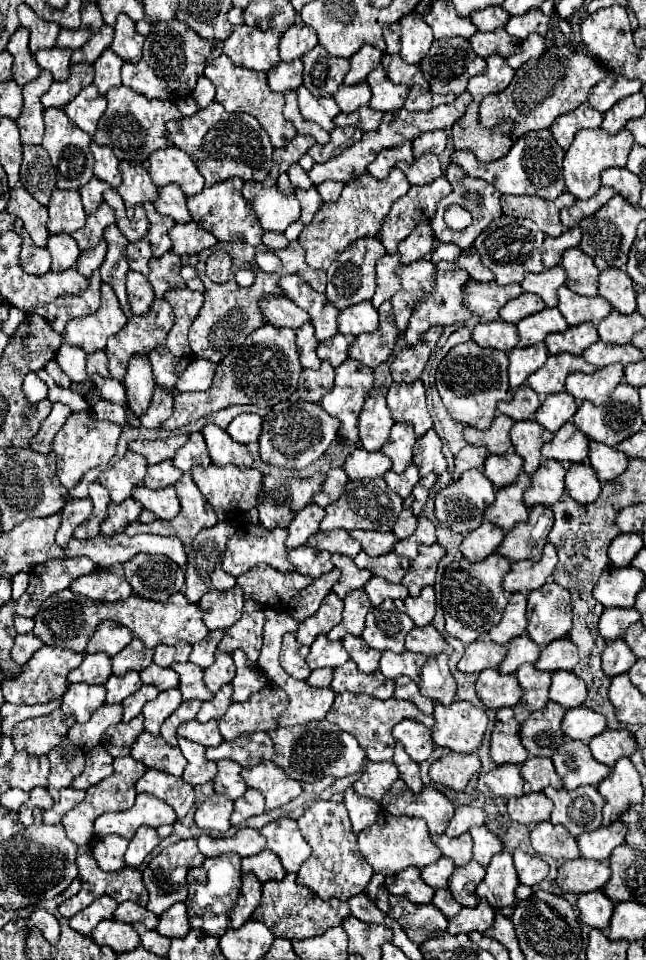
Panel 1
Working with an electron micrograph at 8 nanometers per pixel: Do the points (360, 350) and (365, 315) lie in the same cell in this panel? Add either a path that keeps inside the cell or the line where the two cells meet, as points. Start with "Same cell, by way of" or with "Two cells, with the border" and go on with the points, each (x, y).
Two cells, with the border (355, 337), (363, 333), (374, 332), (374, 330), (378, 329), (379, 314), (377, 309)

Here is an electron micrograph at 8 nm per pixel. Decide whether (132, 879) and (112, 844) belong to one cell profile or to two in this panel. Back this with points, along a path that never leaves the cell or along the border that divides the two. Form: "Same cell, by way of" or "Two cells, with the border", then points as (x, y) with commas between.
Two cells, with the border (88, 845), (91, 855), (98, 863), (100, 870), (104, 872), (119, 872), (127, 867)

